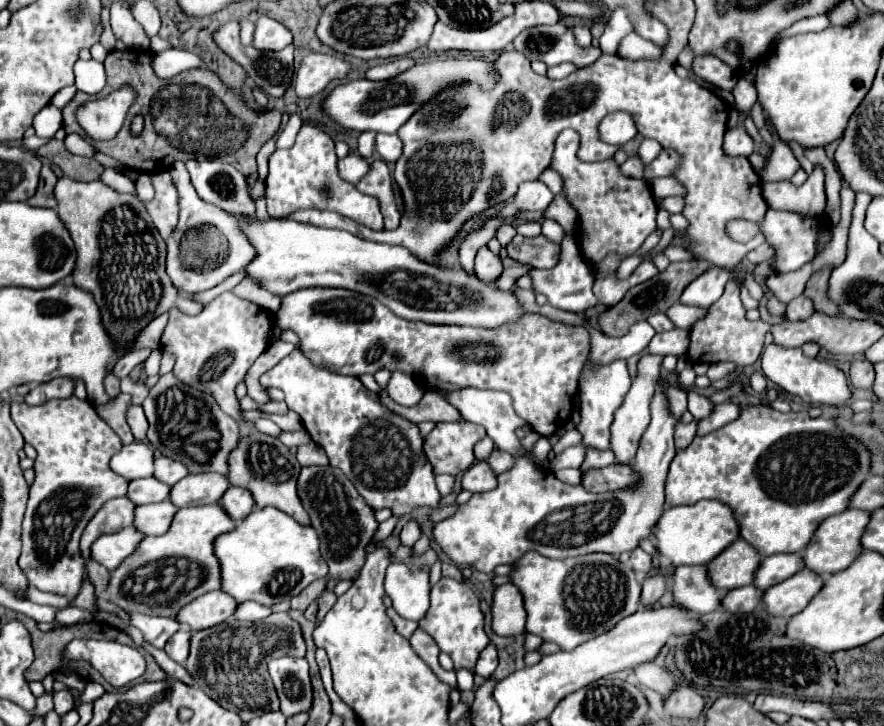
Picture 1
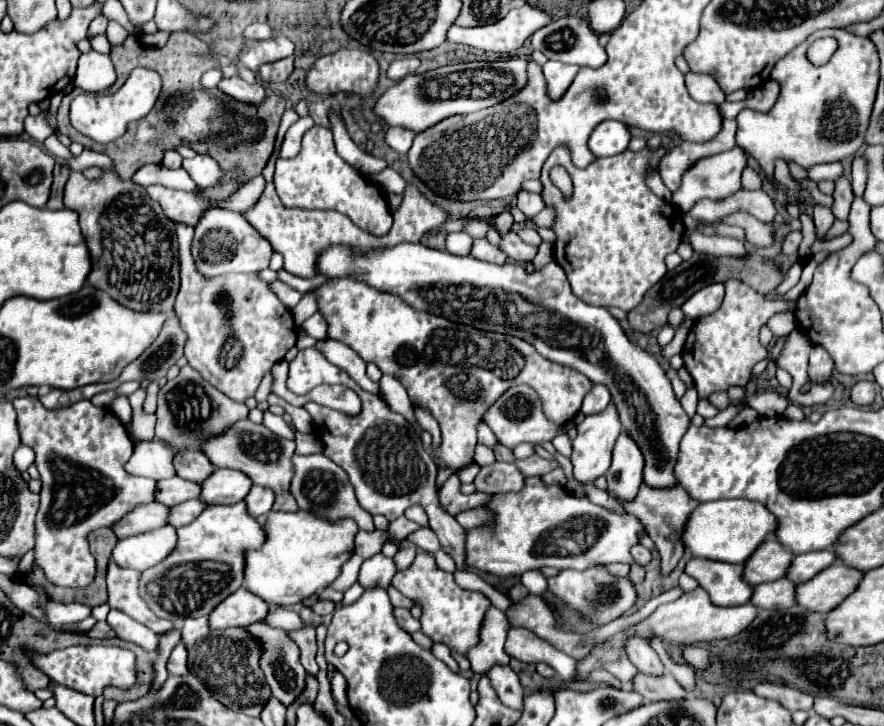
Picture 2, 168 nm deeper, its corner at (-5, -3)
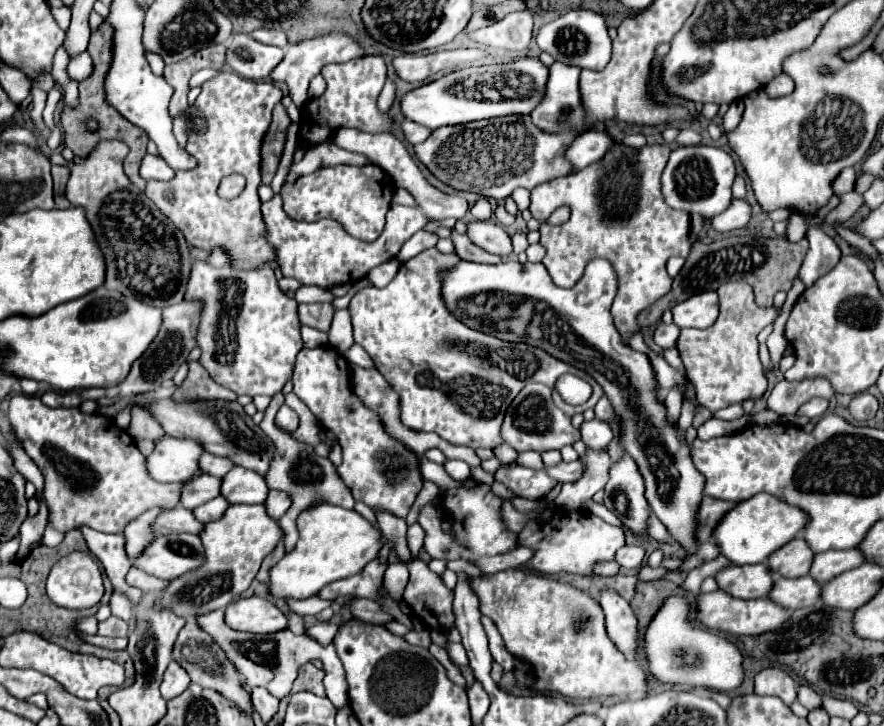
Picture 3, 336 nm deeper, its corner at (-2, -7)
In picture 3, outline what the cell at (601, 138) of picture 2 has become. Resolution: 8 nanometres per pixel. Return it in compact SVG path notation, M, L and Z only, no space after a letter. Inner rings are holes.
M584 132L566 150L566 160L572 164L574 170L582 170L588 164L598 162L606 150L612 146L614 138L606 132Z

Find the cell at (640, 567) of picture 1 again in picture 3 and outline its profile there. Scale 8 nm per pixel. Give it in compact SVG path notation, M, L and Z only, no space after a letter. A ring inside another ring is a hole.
M622 546L622 550L618 550L616 554L616 562L624 568L638 568L644 560L644 548L642 546Z

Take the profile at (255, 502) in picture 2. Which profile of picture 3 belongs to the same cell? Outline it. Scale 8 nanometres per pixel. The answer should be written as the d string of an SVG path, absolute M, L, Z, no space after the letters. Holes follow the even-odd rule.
M270 490L268 500L266 500L266 508L274 520L280 520L284 516L284 512L290 508L290 496L282 494L280 490Z

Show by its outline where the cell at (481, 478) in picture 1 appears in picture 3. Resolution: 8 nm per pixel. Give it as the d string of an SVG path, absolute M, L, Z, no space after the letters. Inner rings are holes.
M512 466L512 468L500 468L494 474L496 480L506 484L514 494L528 498L528 500L540 500L544 498L554 486L554 478L546 474L546 470L530 470L522 466Z

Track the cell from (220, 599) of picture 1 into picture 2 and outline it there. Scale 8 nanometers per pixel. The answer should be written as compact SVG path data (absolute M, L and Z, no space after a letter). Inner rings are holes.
M239 588L213 608L213 612L209 614L209 626L213 626L213 630L223 630L231 626L249 626L253 622L263 620L267 610L269 606L261 598L253 596L245 588Z

